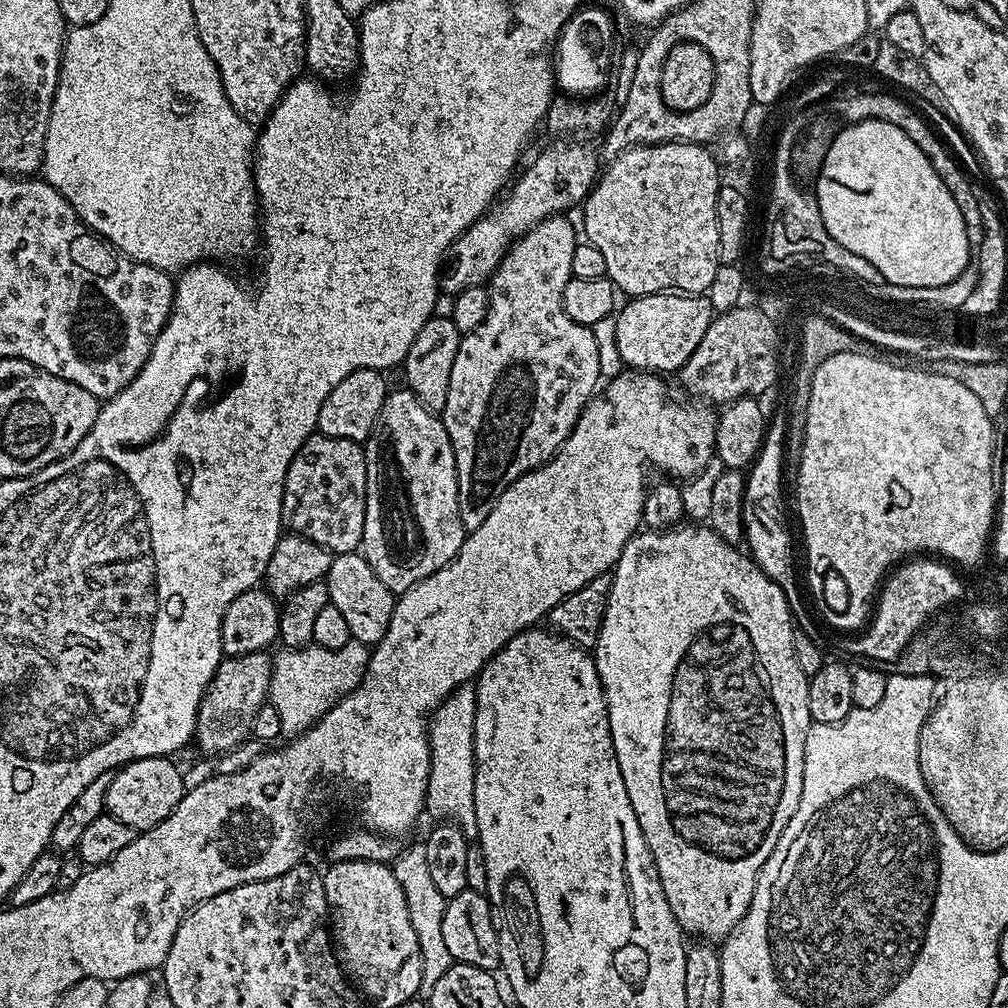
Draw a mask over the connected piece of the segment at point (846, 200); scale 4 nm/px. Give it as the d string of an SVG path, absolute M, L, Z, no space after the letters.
M876 120L845 123L830 140L825 158L814 181L816 181L814 195L818 210L821 211L822 220L825 222L825 228L829 231L830 237L841 243L851 253L866 258L882 274L882 278L887 283L897 284L900 287L944 286L948 282L953 282L954 278L958 278L960 274L970 268L970 245L967 238L966 224L964 224L962 214L950 196L950 190L946 188L945 182L942 182L937 171L931 166L926 154L898 126L891 125L890 122Z

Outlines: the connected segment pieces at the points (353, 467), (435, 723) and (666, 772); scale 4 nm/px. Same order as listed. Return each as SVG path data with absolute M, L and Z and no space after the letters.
M313 434L294 454L282 494L282 525L333 554L360 548L366 522L366 454L357 441Z
M469 682L459 684L445 698L430 717L428 745L430 746L430 774L428 793L424 799L427 811L440 816L441 821L451 822L462 830L468 841L478 837L478 822L474 814L474 714L476 713L476 686Z
M681 522L663 530L637 531L626 542L610 573L612 585L594 649L598 678L602 682L604 701L608 707L618 770L622 774L626 794L630 794L630 806L634 806L646 846L654 858L666 902L670 902L670 910L685 933L693 932L696 935L693 937L703 937L708 942L723 941L736 929L738 922L742 922L750 906L750 898L754 898L760 867L766 858L770 858L782 830L790 822L794 810L798 810L802 738L812 724L808 680L801 677L798 658L794 658L794 621L786 594L782 594L779 583L759 563L751 560L753 557L747 551L744 553L740 550L737 545L726 543L713 528L700 522Z

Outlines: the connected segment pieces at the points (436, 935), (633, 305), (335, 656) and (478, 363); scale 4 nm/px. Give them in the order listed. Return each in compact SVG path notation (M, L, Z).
M416 842L409 848L401 847L391 869L406 894L412 925L418 934L418 946L422 954L422 982L419 995L427 998L434 990L434 985L438 983L438 978L442 978L442 974L446 974L446 970L450 970L454 963L450 949L446 947L446 942L442 939L442 914L446 901L442 894L438 894L434 881L430 879L430 869L426 867L424 843Z
M669 290L637 296L627 303L614 316L618 354L629 369L657 374L675 373L688 361L690 354L698 350L698 342L702 342L702 334L706 334L714 315L713 306L704 294L681 294Z
M352 639L350 642L346 642L346 646L342 646L342 650L326 650L325 648L318 648L315 646L309 646L307 648L294 648L291 650L281 651L281 656L278 655L273 659L272 662L272 677L270 678L270 686L268 687L268 700L274 706L274 710L278 710L278 718L282 721L282 730L280 731L281 737L284 738L295 738L301 736L306 729L311 728L316 721L321 720L325 714L327 714L329 708L336 704L343 696L349 696L351 692L360 685L360 678L364 670L365 664L368 663L370 655L369 649L357 640Z
M564 214L546 218L541 224L531 228L519 240L512 241L512 247L508 249L507 254L502 258L502 262L497 266L495 274L487 285L490 294L490 308L486 310L486 322L482 322L482 326L478 326L478 330L463 333L458 346L458 354L454 354L454 367L450 370L450 391L446 394L446 406L442 413L442 419L446 426L446 434L450 434L450 442L456 459L458 514L462 518L465 533L478 530L478 526L482 526L482 522L486 522L486 518L490 515L490 510L494 510L498 498L502 498L504 491L518 477L524 476L527 472L533 472L535 468L548 463L556 455L557 450L564 445L566 438L574 430L582 410L587 406L588 401L592 399L602 380L598 370L598 346L594 343L594 334L591 327L587 324L574 322L570 318L570 314L566 314L566 310L562 306L562 290L566 290L566 282L572 280L570 262L574 258L574 246L578 242L577 225L575 228L567 220L568 218Z

